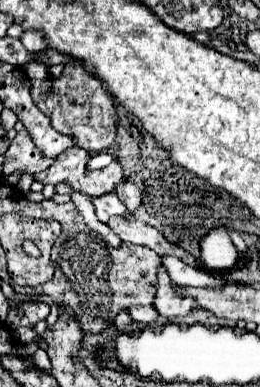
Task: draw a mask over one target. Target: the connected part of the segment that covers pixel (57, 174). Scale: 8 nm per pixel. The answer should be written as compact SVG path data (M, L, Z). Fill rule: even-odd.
M70 147L68 151L60 153L52 167L48 167L44 173L34 175L34 179L40 179L44 185L56 185L56 183L68 183L74 191L82 191L90 197L98 197L102 193L110 193L116 189L118 183L124 181L124 169L118 161L112 161L104 169L90 171L88 161L90 153L80 147Z

